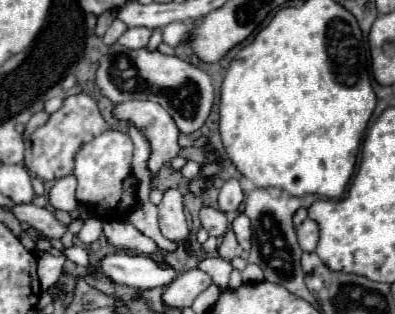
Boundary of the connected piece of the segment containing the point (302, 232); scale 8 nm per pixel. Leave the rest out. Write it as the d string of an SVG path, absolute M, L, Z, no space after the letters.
M306 218L300 226L296 226L296 236L298 236L298 244L304 252L312 252L318 244L318 226Z

